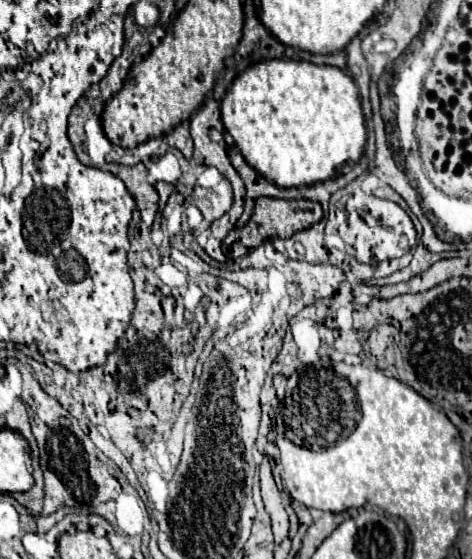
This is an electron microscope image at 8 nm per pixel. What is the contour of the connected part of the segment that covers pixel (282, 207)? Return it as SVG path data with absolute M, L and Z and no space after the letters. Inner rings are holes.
M260 198L256 200L252 220L258 224L258 232L266 240L290 238L292 234L320 222L322 216L322 206L312 200Z

